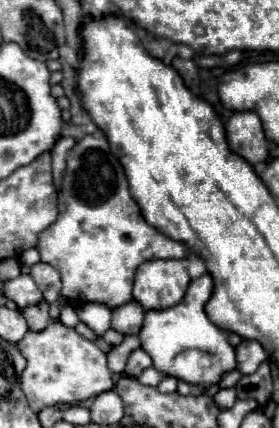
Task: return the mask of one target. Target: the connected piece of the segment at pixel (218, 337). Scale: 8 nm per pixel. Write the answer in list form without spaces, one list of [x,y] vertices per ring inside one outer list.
[[[208,274],[192,280],[186,290],[186,296],[182,298],[182,304],[166,308],[166,312],[146,312],[144,326],[140,330],[142,348],[150,352],[156,370],[178,380],[186,380],[190,384],[200,384],[204,388],[218,384],[222,374],[236,368],[234,348],[230,346],[224,330],[210,322],[210,318],[204,312],[212,290],[214,286]]]

